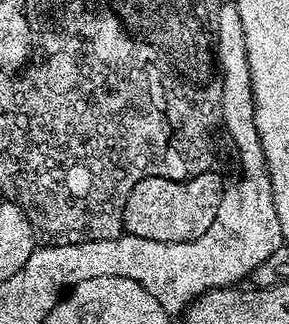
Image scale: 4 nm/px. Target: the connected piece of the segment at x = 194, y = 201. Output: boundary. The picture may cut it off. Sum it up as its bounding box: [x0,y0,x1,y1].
[123,169,226,243]

